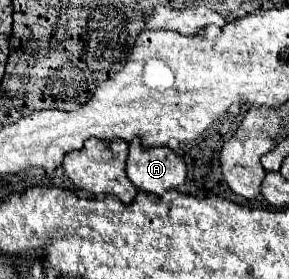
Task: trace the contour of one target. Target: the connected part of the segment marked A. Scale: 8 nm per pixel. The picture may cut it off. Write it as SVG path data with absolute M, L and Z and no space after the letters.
M137 138L129 142L127 176L139 190L165 194L185 182L187 168L169 146L145 148Z

